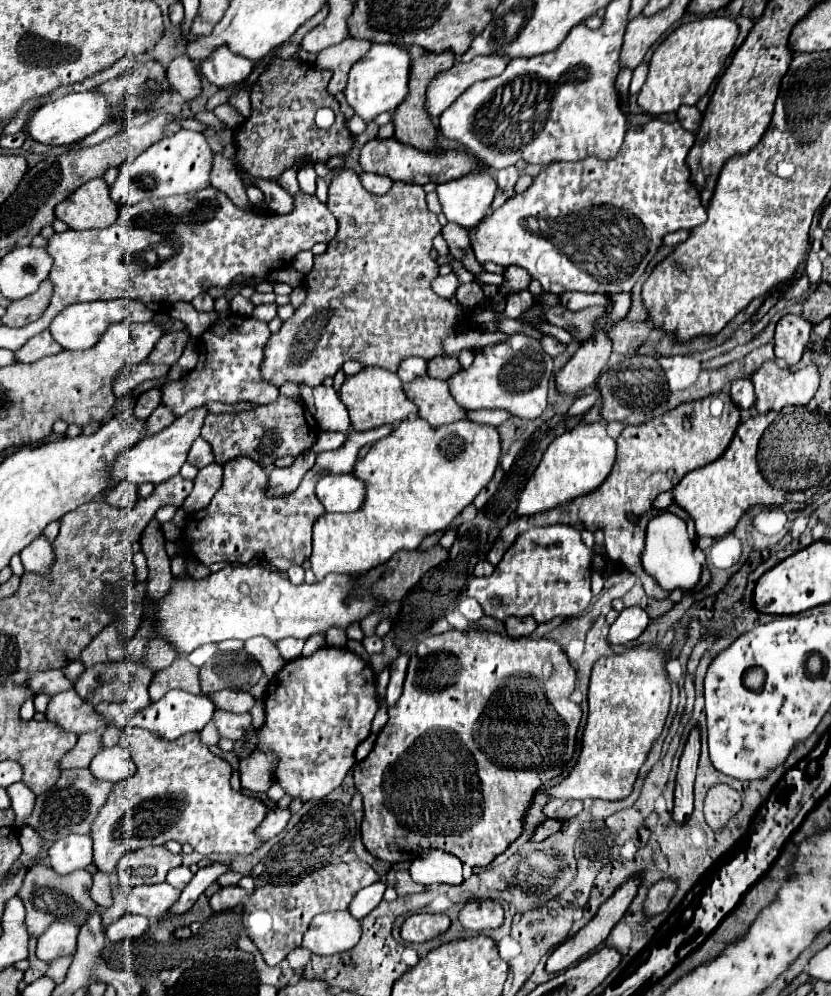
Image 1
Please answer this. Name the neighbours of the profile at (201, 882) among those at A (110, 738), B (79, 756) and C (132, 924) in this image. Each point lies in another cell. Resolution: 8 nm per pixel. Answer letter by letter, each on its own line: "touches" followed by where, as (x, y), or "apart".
A: apart
B: apart
C: apart

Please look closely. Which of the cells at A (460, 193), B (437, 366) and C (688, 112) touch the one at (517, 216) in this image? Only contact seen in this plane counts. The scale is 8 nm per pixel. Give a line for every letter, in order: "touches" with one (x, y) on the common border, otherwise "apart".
A: touches (479, 221)
B: apart
C: touches (684, 127)

